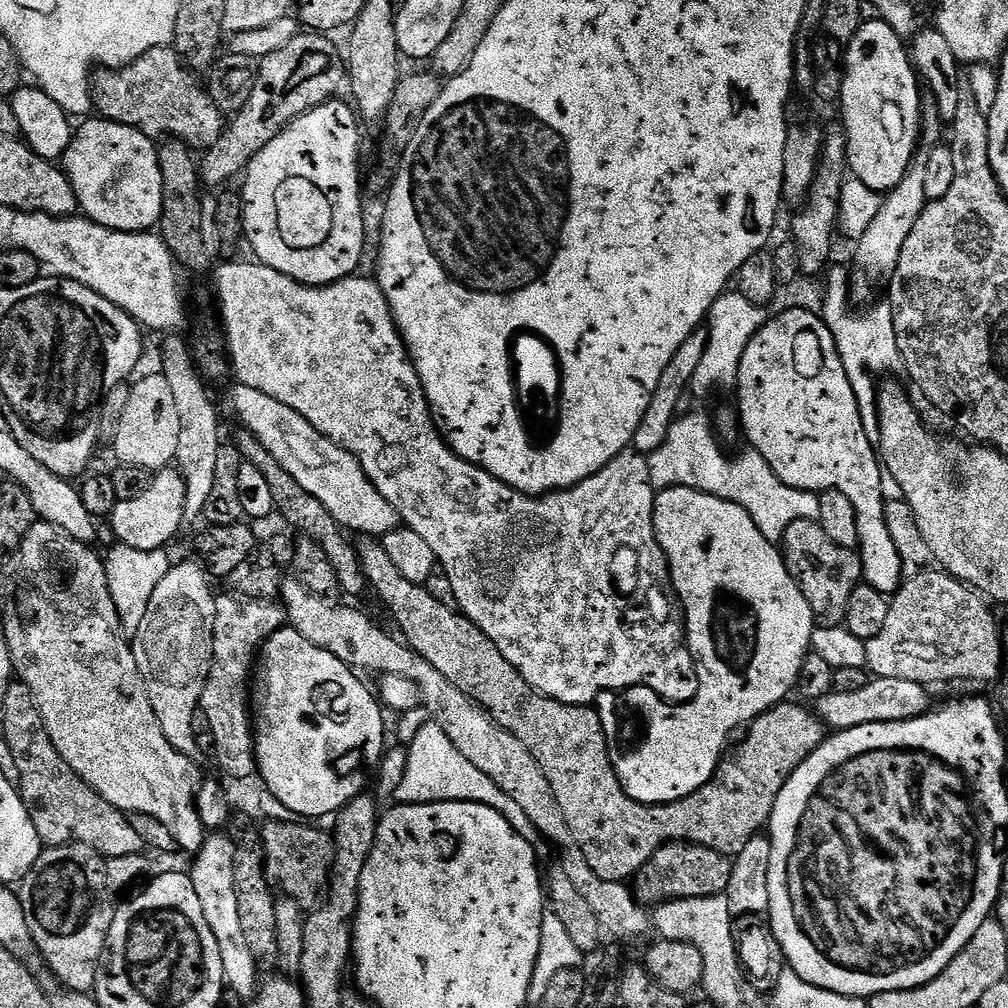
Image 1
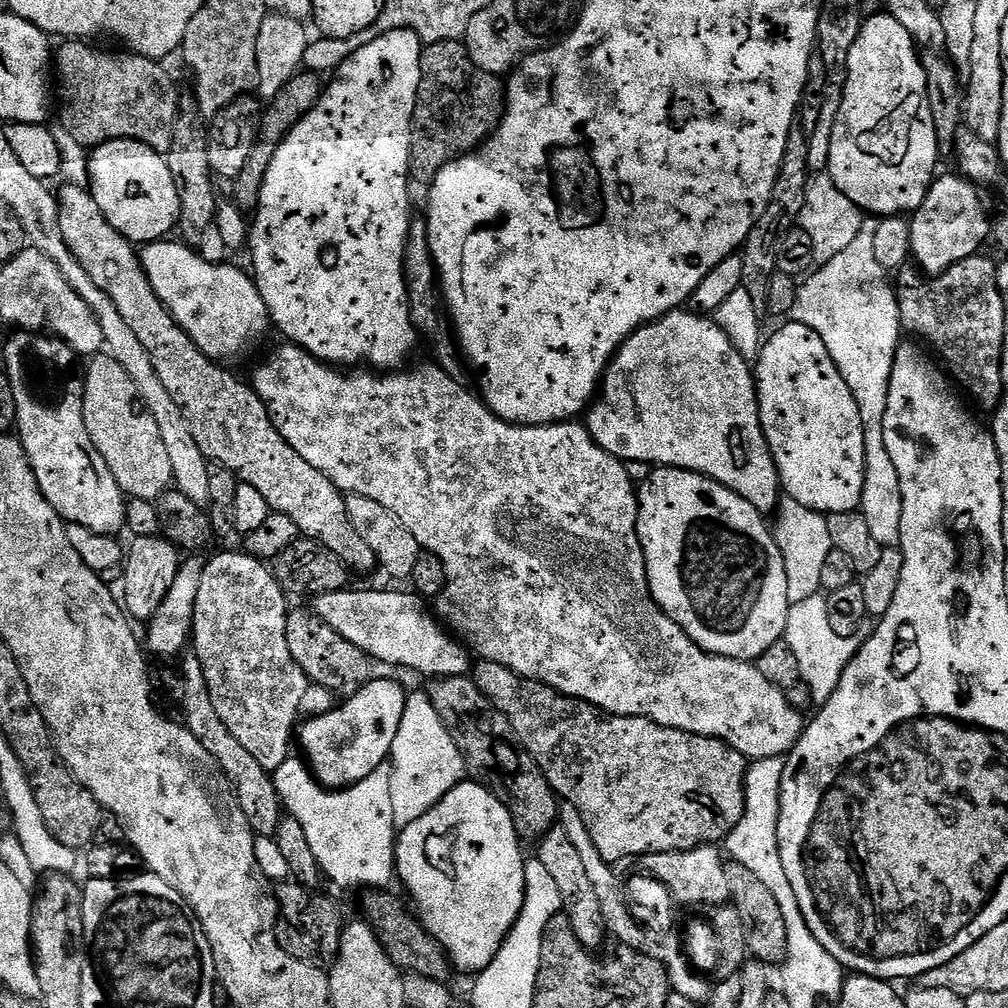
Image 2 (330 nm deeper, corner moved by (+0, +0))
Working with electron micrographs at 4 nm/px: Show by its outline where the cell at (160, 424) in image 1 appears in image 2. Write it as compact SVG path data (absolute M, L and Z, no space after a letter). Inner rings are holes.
M100 354L91 361L88 373L83 373L84 381L84 421L90 442L106 458L110 474L118 482L125 497L146 498L157 501L172 484L170 457L166 455L166 445L158 432L158 422L148 413L130 374L111 355Z

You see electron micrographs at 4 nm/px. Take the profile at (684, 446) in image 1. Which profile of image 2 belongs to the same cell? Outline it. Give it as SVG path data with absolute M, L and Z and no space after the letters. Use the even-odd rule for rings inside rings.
M784 498L778 505L774 519L776 519L776 524L774 520L776 545L780 548L782 562L786 566L786 594L789 605L821 595L822 569L826 563L826 557L834 550L830 542L827 515L802 506L802 502Z

